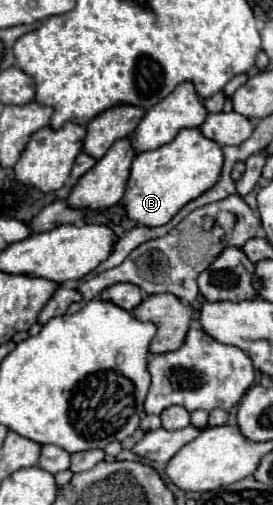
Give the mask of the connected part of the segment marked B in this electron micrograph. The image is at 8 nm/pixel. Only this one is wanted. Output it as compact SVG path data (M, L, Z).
M198 127L182 129L170 143L152 151L138 153L132 163L130 183L124 195L128 217L148 227L168 223L188 201L200 197L218 183L222 165L222 147L216 141L204 137Z

